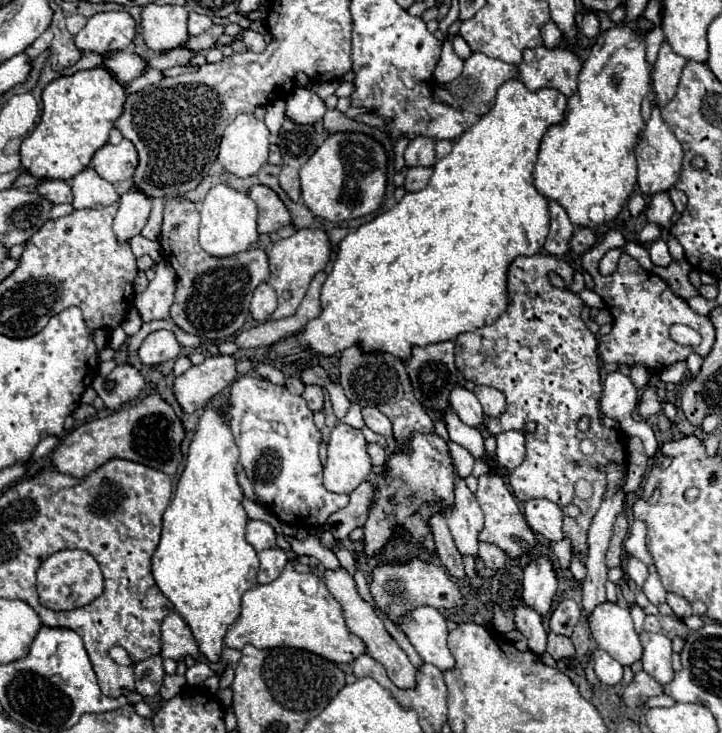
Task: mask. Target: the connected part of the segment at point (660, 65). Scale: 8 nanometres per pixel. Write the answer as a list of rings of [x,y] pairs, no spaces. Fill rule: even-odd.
[[[668,42],[662,44],[662,48],[658,52],[658,60],[654,64],[654,72],[652,72],[654,92],[660,102],[668,102],[674,96],[682,68],[686,62],[688,62],[686,58],[672,52]]]

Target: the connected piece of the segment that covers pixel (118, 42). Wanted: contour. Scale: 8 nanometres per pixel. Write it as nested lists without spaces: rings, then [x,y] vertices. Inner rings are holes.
[[[104,12],[92,16],[76,34],[74,42],[82,52],[118,52],[132,44],[136,22],[128,12]]]

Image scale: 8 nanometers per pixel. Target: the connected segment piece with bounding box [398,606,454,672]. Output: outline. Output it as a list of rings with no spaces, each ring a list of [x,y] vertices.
[[[418,606],[408,610],[400,618],[398,628],[408,636],[410,644],[424,662],[434,664],[442,672],[454,666],[454,658],[446,646],[446,620],[436,608]]]

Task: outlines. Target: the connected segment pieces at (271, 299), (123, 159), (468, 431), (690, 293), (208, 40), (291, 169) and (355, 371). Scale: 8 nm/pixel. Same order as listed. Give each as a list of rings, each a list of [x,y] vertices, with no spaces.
[[[264,282],[254,290],[254,298],[250,304],[250,314],[256,322],[268,322],[272,312],[276,310],[276,292]]]
[[[122,140],[120,144],[104,144],[92,158],[92,168],[98,176],[108,182],[124,182],[130,180],[138,164],[136,148],[130,140]]]
[[[450,406],[444,408],[442,416],[444,416],[444,424],[448,428],[450,440],[464,446],[466,450],[470,450],[474,458],[482,458],[484,456],[484,438],[480,434],[480,430],[476,430],[474,426],[464,424]]]
[[[683,258],[670,262],[668,266],[654,266],[652,272],[656,276],[662,276],[662,280],[666,280],[666,284],[670,284],[670,288],[676,292],[676,295],[687,300],[700,294],[688,278],[692,269],[690,263]]]
[[[212,26],[212,30],[208,30],[208,32],[204,32],[204,34],[200,34],[200,36],[190,36],[184,44],[182,44],[182,48],[188,48],[188,50],[208,50],[208,48],[212,48],[214,44],[216,44],[216,38],[218,36],[222,36],[222,32],[224,32],[224,26]]]
[[[284,120],[280,134],[274,138],[282,152],[282,172],[280,186],[288,194],[292,202],[300,200],[300,180],[298,170],[306,164],[306,160],[318,148],[318,134],[308,124],[294,124],[292,120]]]
[[[358,344],[346,348],[340,354],[340,386],[344,388],[344,394],[350,402],[356,402],[360,406],[376,406],[394,426],[394,438],[398,446],[406,444],[406,438],[410,432],[434,432],[432,418],[424,412],[424,408],[418,404],[412,382],[406,372],[404,360],[388,354],[388,352],[364,352]]]

